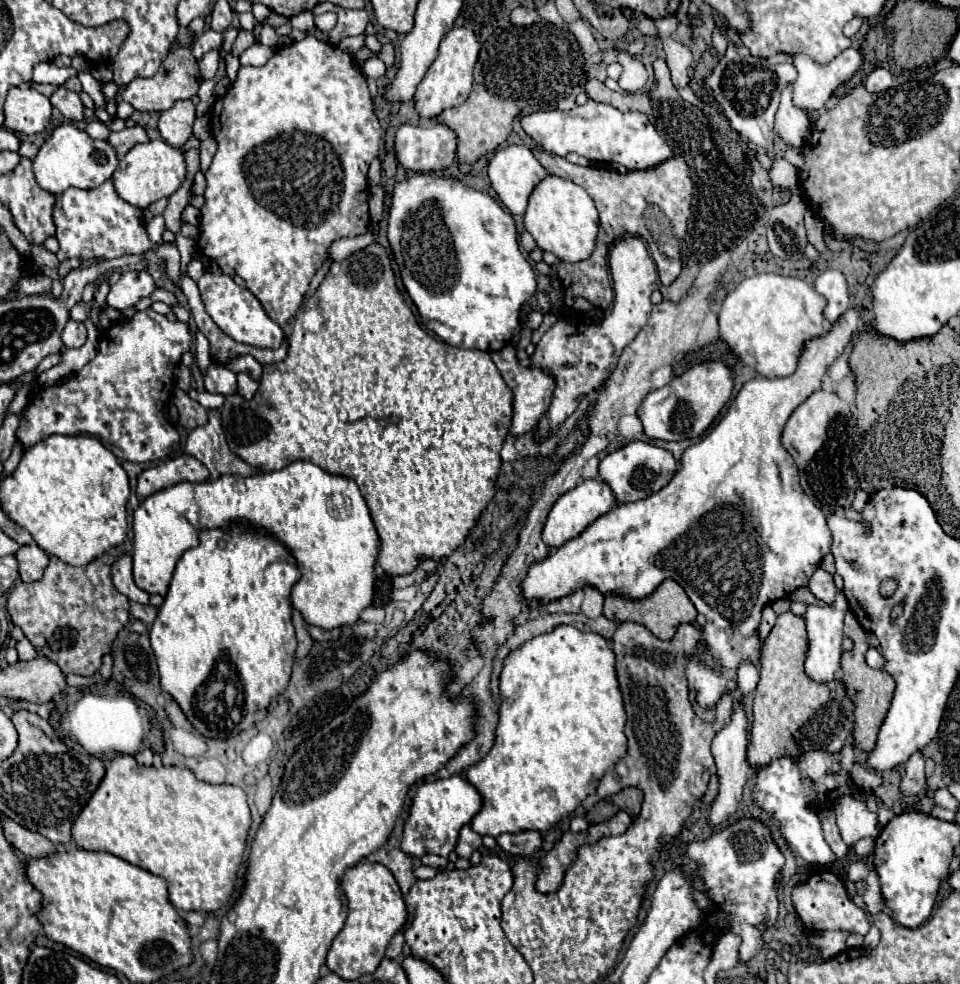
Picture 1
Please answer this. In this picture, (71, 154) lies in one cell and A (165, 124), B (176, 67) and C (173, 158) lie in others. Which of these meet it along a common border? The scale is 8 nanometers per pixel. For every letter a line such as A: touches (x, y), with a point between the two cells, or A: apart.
A: apart
B: apart
C: touches (115, 168)

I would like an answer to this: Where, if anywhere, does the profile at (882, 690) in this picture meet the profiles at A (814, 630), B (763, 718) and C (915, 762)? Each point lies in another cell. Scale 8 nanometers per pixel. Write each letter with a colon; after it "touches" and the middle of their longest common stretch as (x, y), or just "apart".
A: touches (843, 622)
B: touches (845, 690)
C: apart

